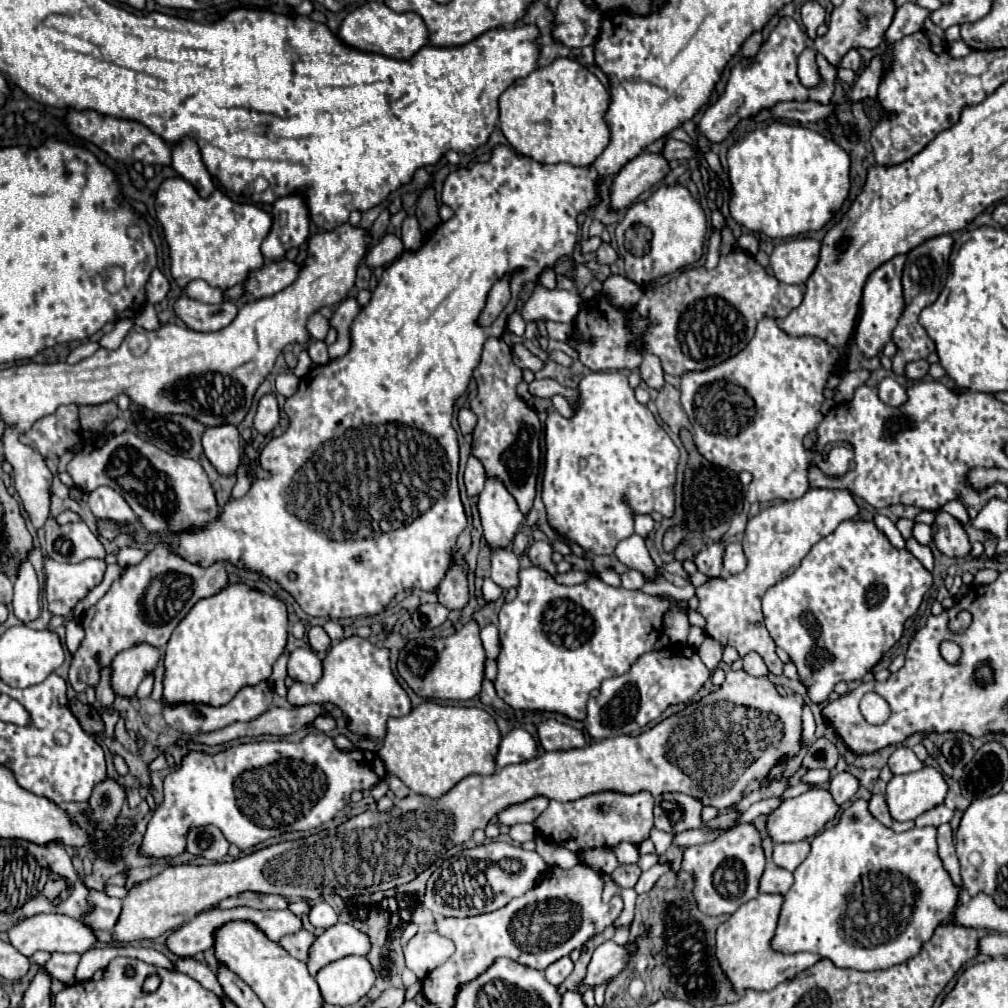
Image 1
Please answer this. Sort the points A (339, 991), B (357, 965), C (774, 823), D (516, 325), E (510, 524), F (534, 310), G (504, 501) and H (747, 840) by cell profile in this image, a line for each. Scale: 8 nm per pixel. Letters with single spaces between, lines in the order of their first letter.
A B
C
D
E G
F
H

